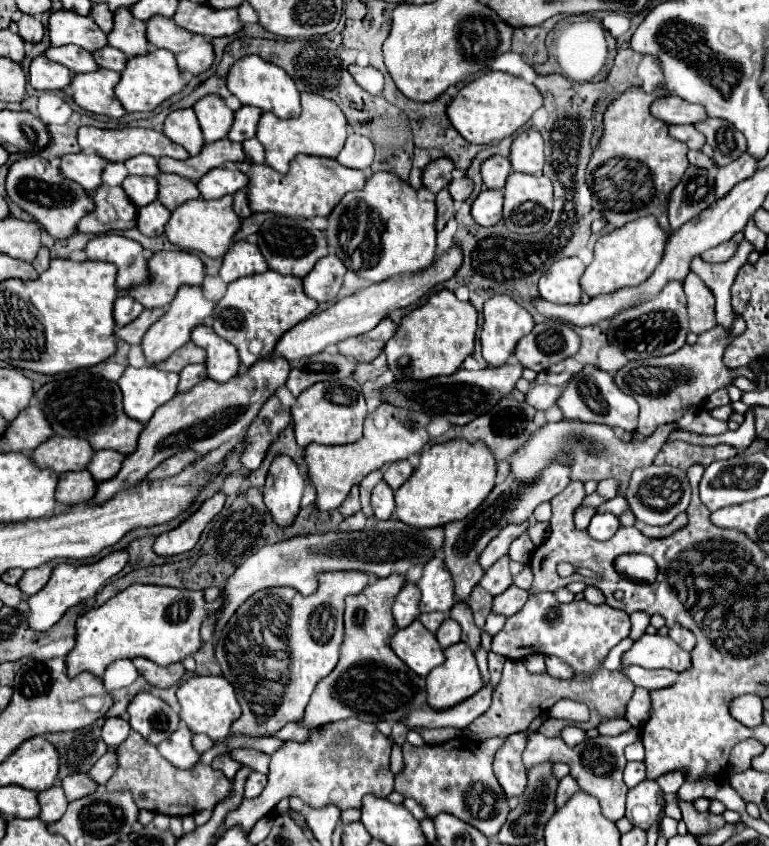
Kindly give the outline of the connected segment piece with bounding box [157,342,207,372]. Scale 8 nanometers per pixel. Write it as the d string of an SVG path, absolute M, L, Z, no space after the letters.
M187 342L177 352L173 352L169 356L169 360L163 360L161 364L157 364L157 368L159 370L169 370L169 372L181 372L185 366L205 362L205 360L207 360L207 352L199 346L195 346L193 342Z

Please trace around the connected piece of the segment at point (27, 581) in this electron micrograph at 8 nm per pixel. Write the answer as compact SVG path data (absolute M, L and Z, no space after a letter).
M45 564L45 568L33 568L33 570L29 570L29 572L23 574L23 578L21 578L21 582L19 582L17 586L19 586L21 592L25 592L27 596L37 594L37 592L49 582L51 572L53 572L53 568L51 568L49 564Z

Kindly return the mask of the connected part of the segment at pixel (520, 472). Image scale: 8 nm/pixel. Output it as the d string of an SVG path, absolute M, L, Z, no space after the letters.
M559 420L553 424L545 424L539 430L533 432L533 436L511 456L511 476L515 480L521 480L523 484L533 484L537 476L553 464L553 460L559 460L561 464L571 464L571 480L605 480L605 478L617 478L621 482L621 492L625 494L625 484L629 484L629 476L633 468L637 466L649 466L653 464L653 458L661 450L661 446L667 442L669 434L673 430L679 430L677 424L663 424L657 428L649 438L645 440L629 440L623 442L619 432L615 428L595 422L581 422L581 420Z

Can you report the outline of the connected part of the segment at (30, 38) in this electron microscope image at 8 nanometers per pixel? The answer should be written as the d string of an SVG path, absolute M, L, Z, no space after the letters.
M23 14L23 16L21 16L21 20L17 22L17 28L19 28L21 38L23 38L25 42L31 42L31 44L41 42L41 38L43 38L43 34L45 34L43 24L41 24L35 16L29 16L29 14Z

